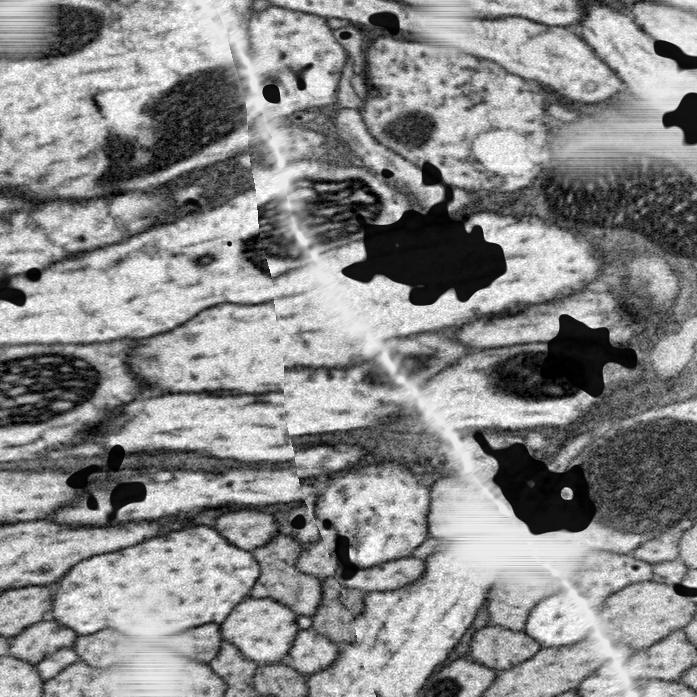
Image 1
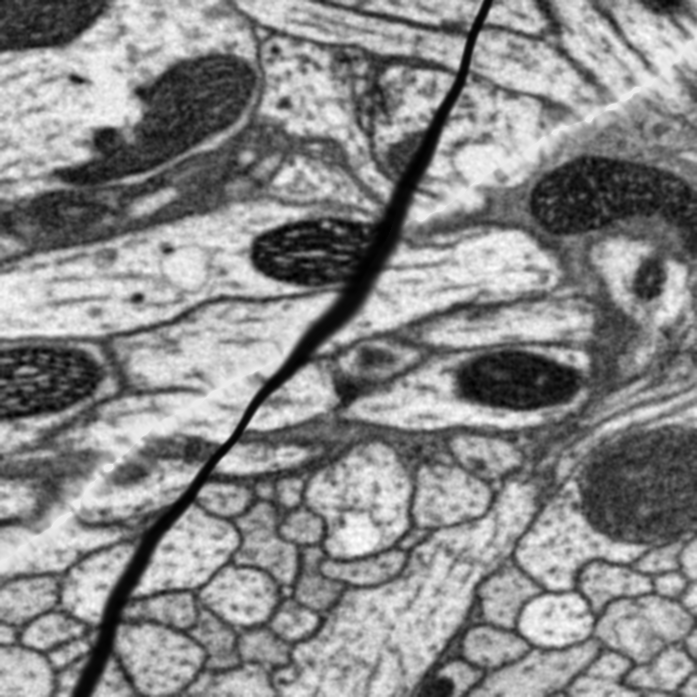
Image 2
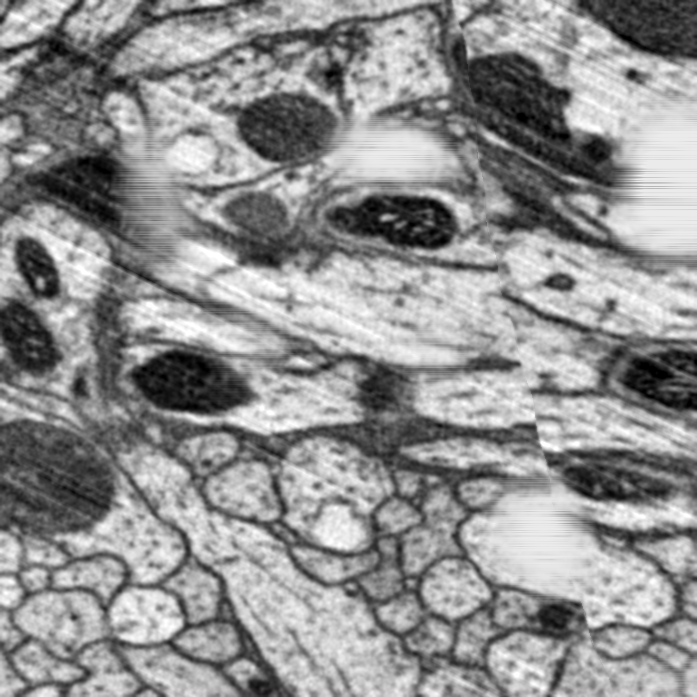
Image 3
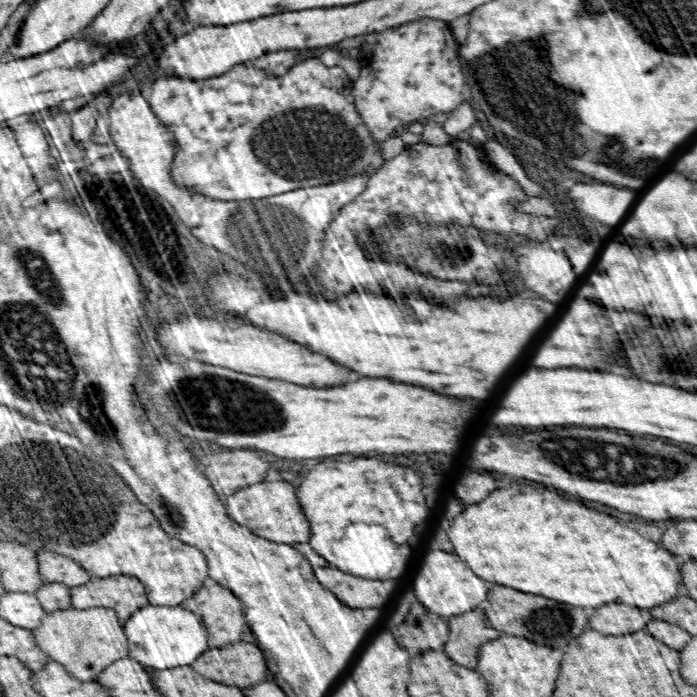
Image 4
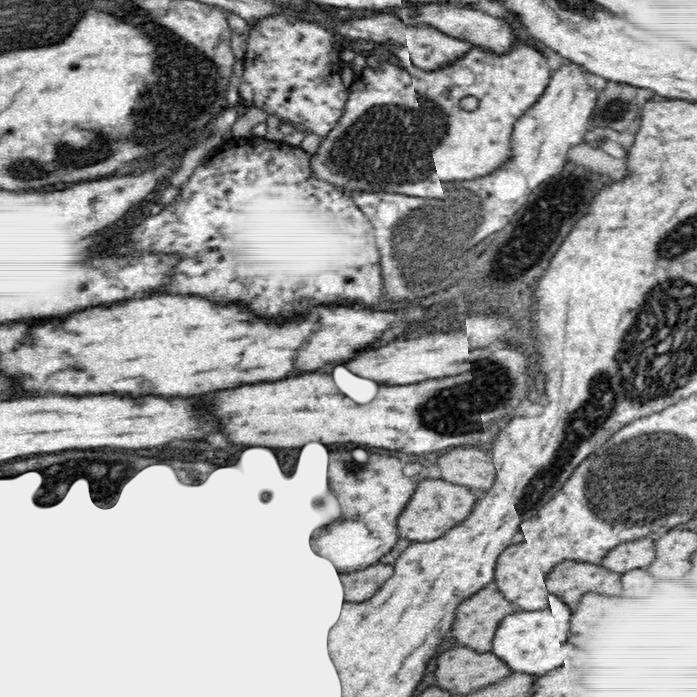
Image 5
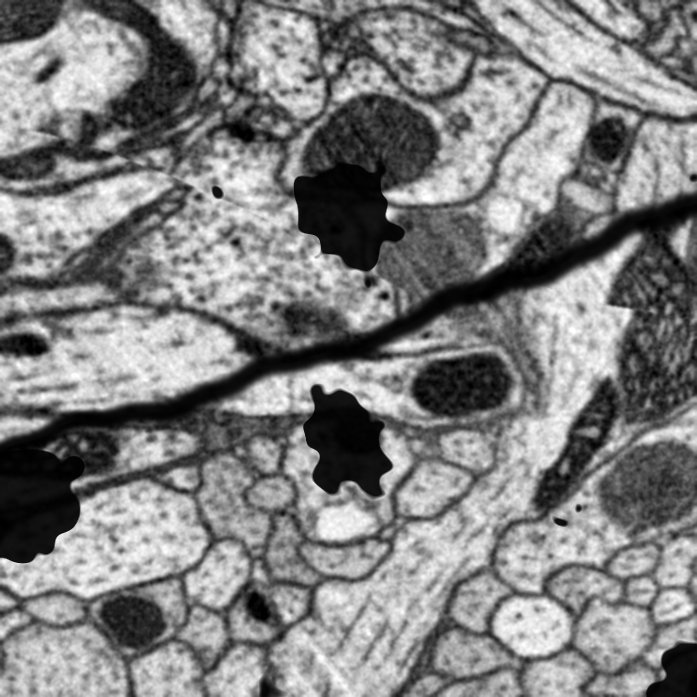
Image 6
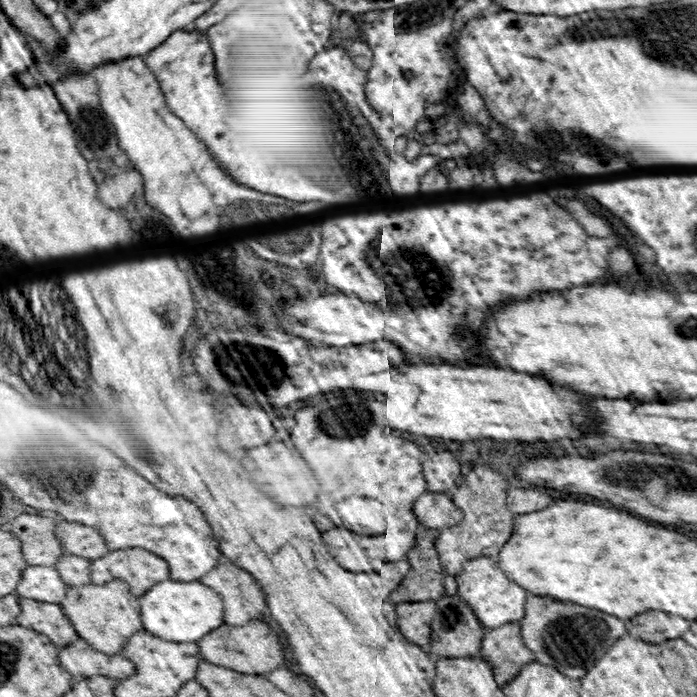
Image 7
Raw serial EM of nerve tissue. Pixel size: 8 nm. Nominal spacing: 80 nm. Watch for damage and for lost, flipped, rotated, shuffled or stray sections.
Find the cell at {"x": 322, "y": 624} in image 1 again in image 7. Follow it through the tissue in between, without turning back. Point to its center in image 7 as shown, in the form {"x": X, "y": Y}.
{"x": 425, "y": 582}

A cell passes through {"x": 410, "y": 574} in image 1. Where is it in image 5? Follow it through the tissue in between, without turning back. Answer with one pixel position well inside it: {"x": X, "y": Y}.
{"x": 357, "y": 588}

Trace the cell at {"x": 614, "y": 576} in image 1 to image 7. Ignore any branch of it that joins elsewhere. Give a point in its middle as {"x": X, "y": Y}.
{"x": 139, "y": 570}

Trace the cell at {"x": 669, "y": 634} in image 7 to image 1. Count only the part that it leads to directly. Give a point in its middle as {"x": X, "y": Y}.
{"x": 104, "y": 649}

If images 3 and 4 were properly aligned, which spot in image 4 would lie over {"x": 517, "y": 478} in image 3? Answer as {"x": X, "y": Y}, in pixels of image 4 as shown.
{"x": 499, "y": 476}

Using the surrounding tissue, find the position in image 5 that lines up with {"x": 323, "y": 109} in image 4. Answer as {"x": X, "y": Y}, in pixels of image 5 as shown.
{"x": 383, "y": 113}

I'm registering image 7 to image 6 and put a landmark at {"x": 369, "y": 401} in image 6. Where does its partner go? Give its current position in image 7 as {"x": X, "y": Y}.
{"x": 331, "y": 388}

